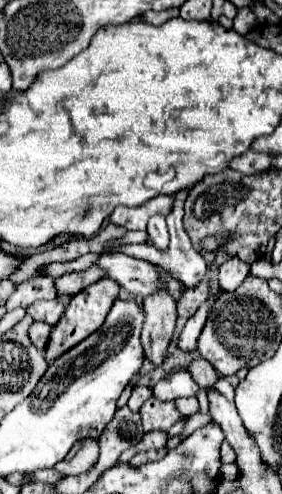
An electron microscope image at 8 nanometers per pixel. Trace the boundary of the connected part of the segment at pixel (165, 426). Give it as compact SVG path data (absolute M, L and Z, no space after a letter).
M150 398L140 408L140 416L142 416L144 432L152 432L152 430L166 432L182 418L182 414L178 412L174 402L160 402L156 398Z

